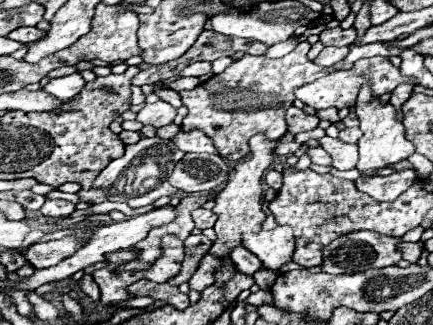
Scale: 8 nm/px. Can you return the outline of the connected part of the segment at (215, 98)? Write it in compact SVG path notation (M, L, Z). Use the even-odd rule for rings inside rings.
M301 42L293 52L279 60L269 60L265 56L251 56L245 54L243 58L235 60L227 70L221 74L211 76L207 82L199 84L193 90L183 90L179 92L181 102L187 106L189 114L183 120L183 126L197 128L205 132L217 146L219 154L231 162L239 162L249 154L249 138L257 132L265 132L267 138L277 140L287 132L285 124L285 110L293 104L295 96L293 90L297 86L303 86L307 82L313 82L331 70L347 70L353 66L353 62L361 58L371 58L371 56L399 56L403 54L405 48L399 46L389 46L385 42L373 42L373 44L363 44L363 46L351 46L349 54L337 62L331 68L317 66L307 58L309 52L309 42Z

